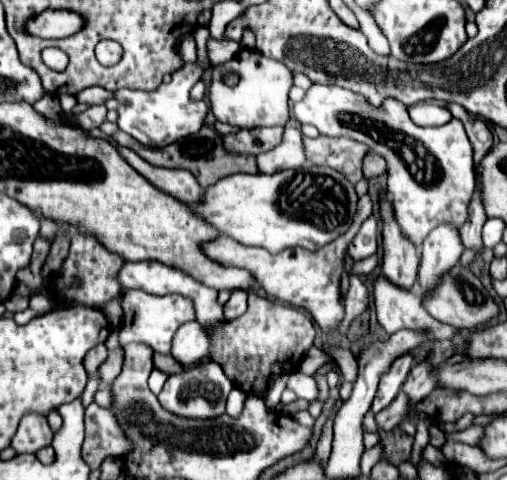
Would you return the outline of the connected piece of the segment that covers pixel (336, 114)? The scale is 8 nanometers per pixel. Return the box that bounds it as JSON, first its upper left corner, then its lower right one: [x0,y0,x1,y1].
[294,84,474,248]

